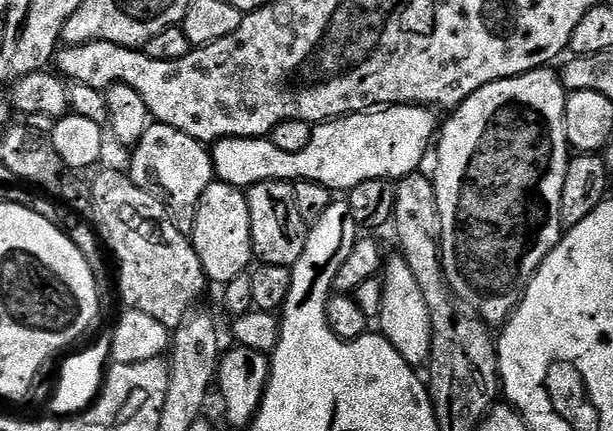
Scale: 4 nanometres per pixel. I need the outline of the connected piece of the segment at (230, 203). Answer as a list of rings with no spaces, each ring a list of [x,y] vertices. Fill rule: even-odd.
[[[214,180],[207,192],[203,192],[193,216],[191,241],[199,256],[199,264],[203,264],[206,279],[210,283],[224,284],[235,280],[235,276],[246,273],[250,269],[249,262],[254,261],[251,212],[246,191]]]

